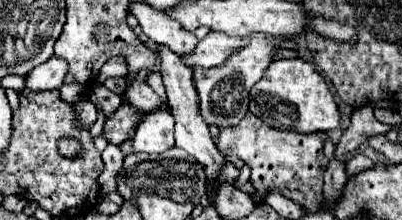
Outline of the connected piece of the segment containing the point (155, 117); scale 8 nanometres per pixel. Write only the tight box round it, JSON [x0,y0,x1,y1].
[132,109,174,153]

